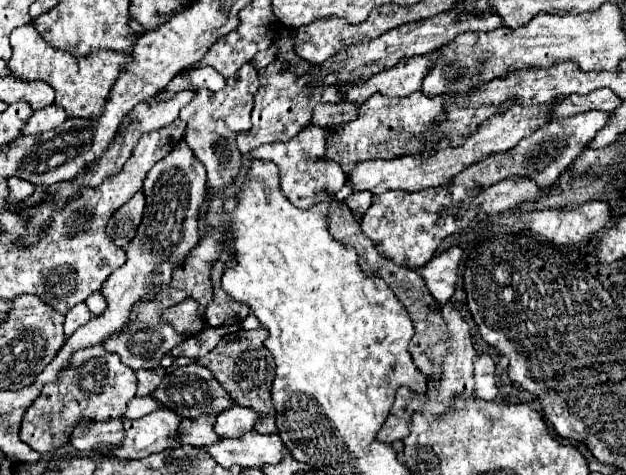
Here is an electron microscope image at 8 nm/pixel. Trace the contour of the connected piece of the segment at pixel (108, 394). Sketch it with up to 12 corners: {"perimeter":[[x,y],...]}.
{"perimeter":[[104,343],[80,349],[24,413],[38,453],[78,421],[122,417],[134,371]]}

